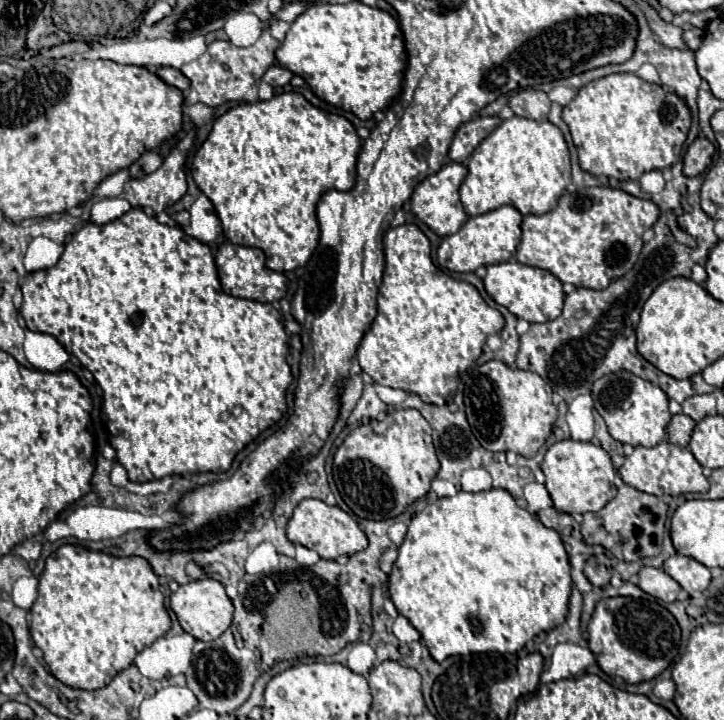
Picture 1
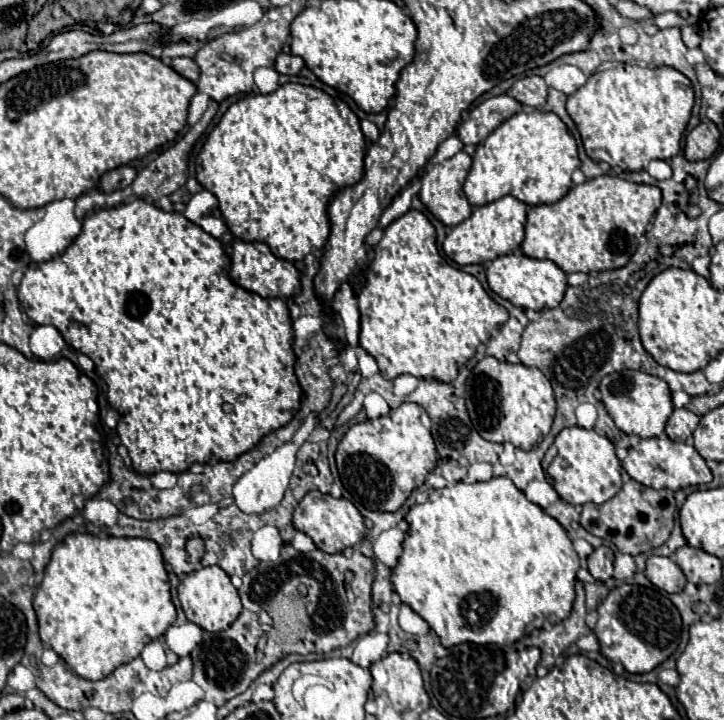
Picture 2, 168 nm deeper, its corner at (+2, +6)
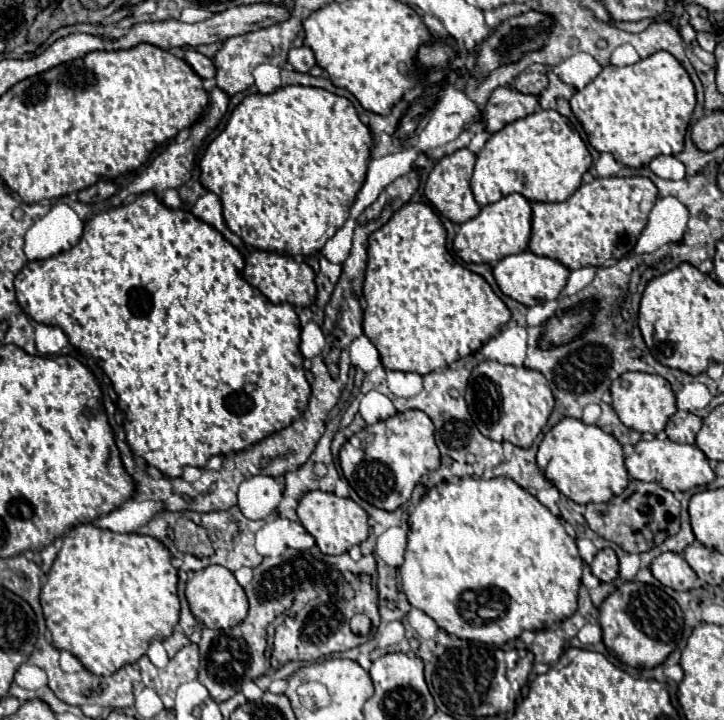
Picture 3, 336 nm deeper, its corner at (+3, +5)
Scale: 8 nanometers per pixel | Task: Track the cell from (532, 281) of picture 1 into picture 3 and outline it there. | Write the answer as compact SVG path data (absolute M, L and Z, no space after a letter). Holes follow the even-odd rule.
M529 250L513 254L513 256L505 256L503 260L499 260L499 264L493 268L493 276L501 288L501 292L513 300L517 300L519 304L525 306L535 306L547 300L557 300L561 290L565 288L569 270L559 264L557 260L545 258L545 256L537 256Z

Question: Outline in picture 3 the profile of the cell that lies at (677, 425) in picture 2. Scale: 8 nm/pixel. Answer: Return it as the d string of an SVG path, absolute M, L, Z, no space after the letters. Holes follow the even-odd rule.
M677 410L667 426L665 426L665 434L669 436L669 440L673 442L679 442L679 444L695 444L695 436L701 428L701 418L691 414L691 412L685 412L685 410Z

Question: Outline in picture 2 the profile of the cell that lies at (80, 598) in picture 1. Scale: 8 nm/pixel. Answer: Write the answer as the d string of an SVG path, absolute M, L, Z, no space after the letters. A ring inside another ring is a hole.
M70 533L54 549L46 565L44 579L34 593L40 639L48 643L70 669L90 681L108 677L116 667L140 655L146 643L162 637L176 621L176 607L170 597L170 581L160 547L142 537L96 537L90 533Z

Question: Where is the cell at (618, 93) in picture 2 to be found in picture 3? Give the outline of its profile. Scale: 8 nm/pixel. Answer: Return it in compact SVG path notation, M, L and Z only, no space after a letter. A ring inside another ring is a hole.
M655 52L649 58L633 64L633 66L605 66L599 76L589 82L583 90L577 90L571 98L571 110L575 118L581 122L589 144L597 152L609 152L613 158L629 168L647 166L659 154L679 154L683 150L685 132L695 108L695 88L685 72L685 68L669 54Z

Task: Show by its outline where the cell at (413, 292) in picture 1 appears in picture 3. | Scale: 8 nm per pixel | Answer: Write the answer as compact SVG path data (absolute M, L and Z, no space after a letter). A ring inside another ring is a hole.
M409 202L401 206L391 220L369 236L369 258L363 282L363 298L367 302L363 316L363 332L381 354L385 370L429 374L447 368L453 362L477 352L485 340L493 338L501 324L505 326L511 312L491 286L475 272L463 268L445 246L445 228L431 206Z

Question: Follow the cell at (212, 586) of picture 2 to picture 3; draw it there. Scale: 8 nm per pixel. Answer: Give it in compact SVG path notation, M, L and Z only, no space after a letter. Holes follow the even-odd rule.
M207 566L203 570L197 570L191 574L187 586L185 586L185 596L191 608L191 614L203 622L207 628L233 628L243 618L247 616L247 598L243 588L237 584L235 576L223 568L223 566Z

